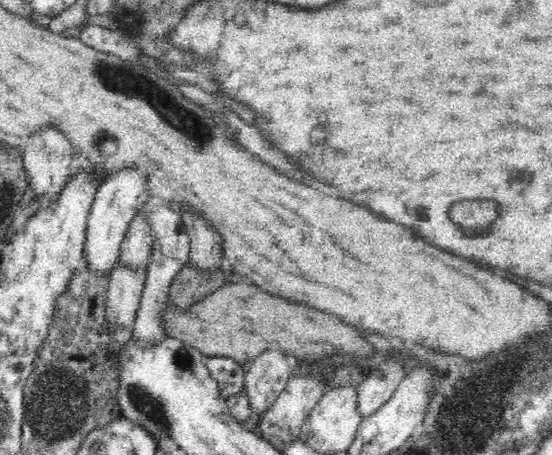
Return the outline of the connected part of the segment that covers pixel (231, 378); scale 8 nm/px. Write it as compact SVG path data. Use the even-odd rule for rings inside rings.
M228 355L209 356L206 360L211 376L218 382L221 396L227 400L246 393L246 363Z

